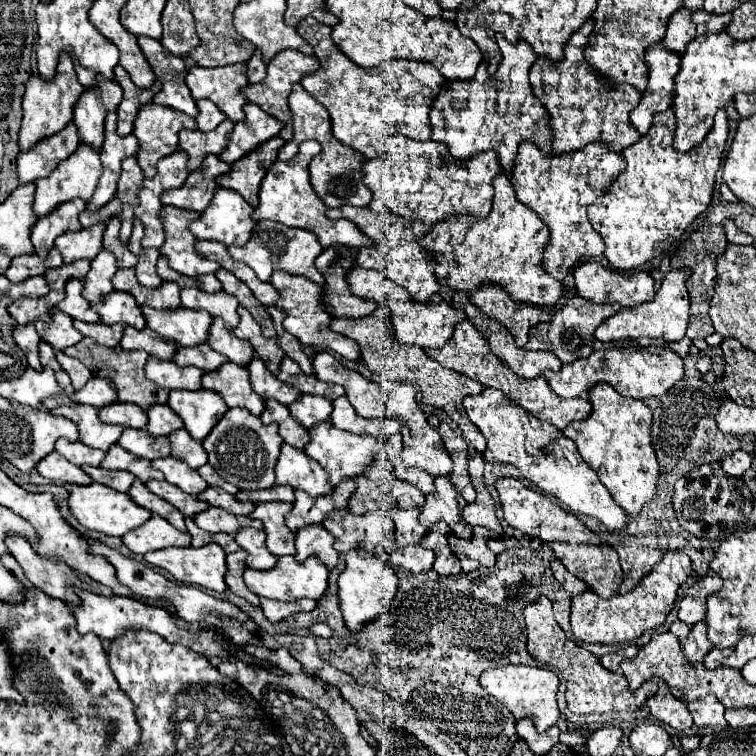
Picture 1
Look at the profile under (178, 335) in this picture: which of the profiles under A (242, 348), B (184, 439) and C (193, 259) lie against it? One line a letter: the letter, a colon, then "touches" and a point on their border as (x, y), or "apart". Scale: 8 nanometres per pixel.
A: touches (208, 329)
B: apart
C: apart

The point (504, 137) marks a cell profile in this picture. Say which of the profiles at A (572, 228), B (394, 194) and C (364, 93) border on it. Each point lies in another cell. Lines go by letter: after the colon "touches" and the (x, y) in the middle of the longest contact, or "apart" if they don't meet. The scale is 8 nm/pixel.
A: touches (532, 144)
B: touches (471, 156)
C: touches (431, 108)

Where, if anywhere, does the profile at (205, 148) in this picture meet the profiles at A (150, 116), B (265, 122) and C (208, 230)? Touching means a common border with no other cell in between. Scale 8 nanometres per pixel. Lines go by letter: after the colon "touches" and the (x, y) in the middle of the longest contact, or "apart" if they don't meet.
A: touches (180, 131)
B: touches (229, 139)
C: apart

